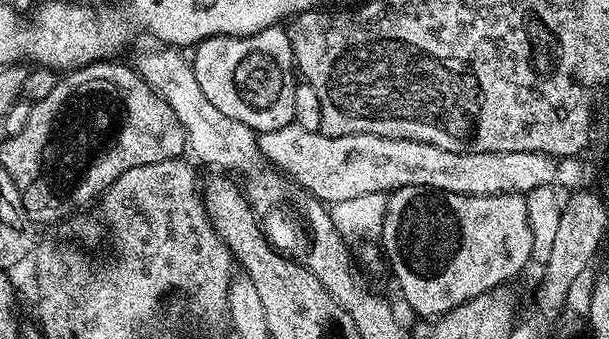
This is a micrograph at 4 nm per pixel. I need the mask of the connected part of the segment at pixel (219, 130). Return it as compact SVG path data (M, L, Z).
M176 47L156 48L160 49L148 49L145 53L138 54L136 61L134 60L134 68L140 74L141 79L152 86L152 89L172 108L177 119L184 124L184 131L188 134L187 148L190 153L193 153L191 156L197 162L205 161L208 165L217 165L220 168L217 170L220 171L244 169L251 163L252 157L259 158L261 154L256 130L246 127L246 123L238 123L238 119L230 119L230 115L222 115L222 111L218 111L218 107L214 107L214 103L210 103L210 99L206 99L202 87L198 87L198 79L194 75L189 58L183 57L180 54L183 52Z

